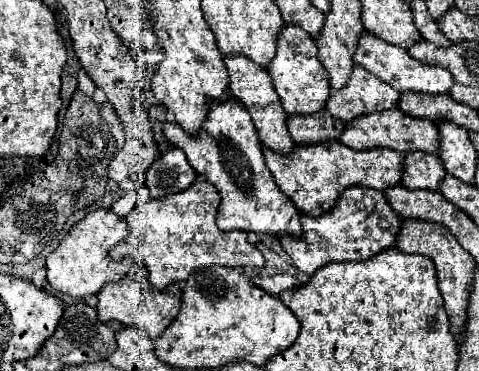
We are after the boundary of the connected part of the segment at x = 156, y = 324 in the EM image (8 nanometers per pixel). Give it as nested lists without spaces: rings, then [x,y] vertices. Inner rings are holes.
[[[145,268],[137,270],[135,274],[127,274],[123,280],[107,284],[99,294],[99,304],[97,304],[97,312],[99,312],[99,320],[101,322],[111,322],[117,320],[125,326],[133,326],[143,330],[151,340],[155,340],[157,336],[163,334],[163,330],[171,324],[171,320],[177,316],[179,308],[181,308],[181,288],[177,288],[177,284],[169,284],[163,292],[157,292],[155,288],[149,288],[149,282],[145,280]]]

